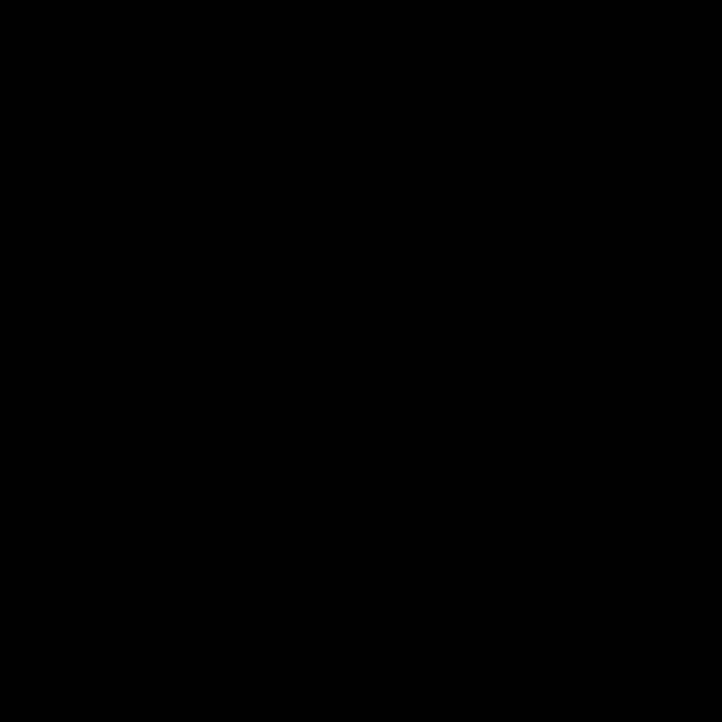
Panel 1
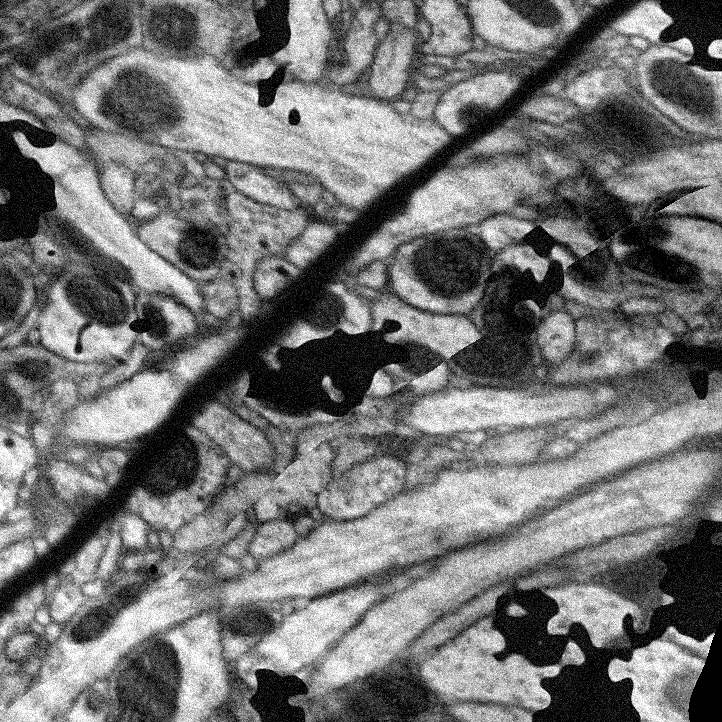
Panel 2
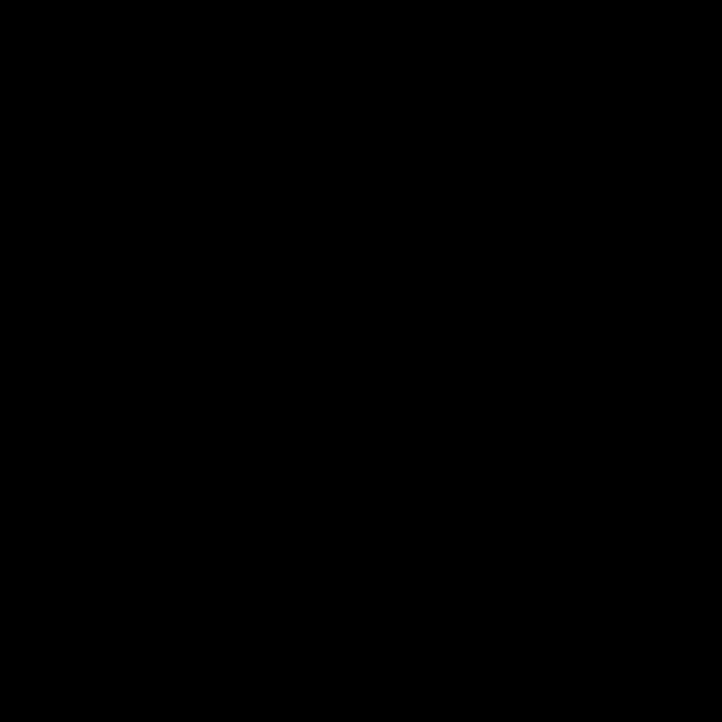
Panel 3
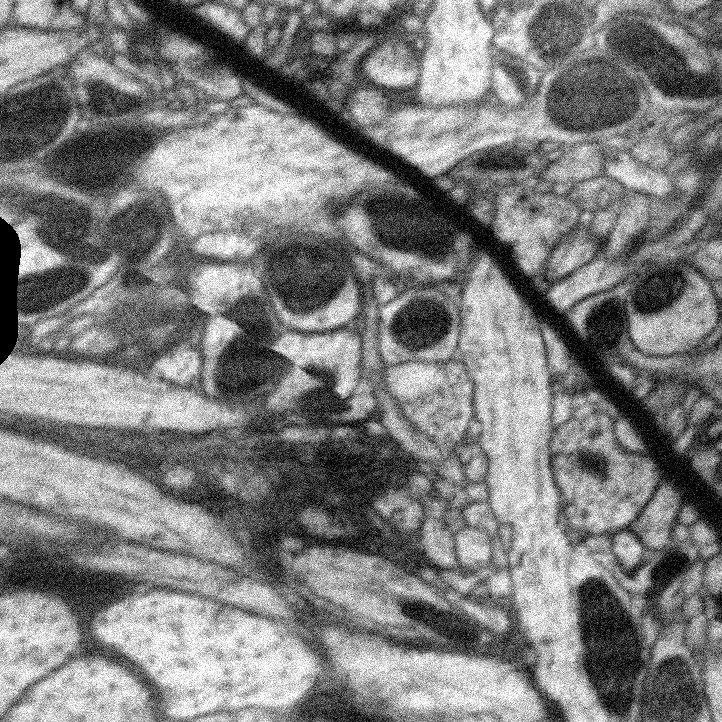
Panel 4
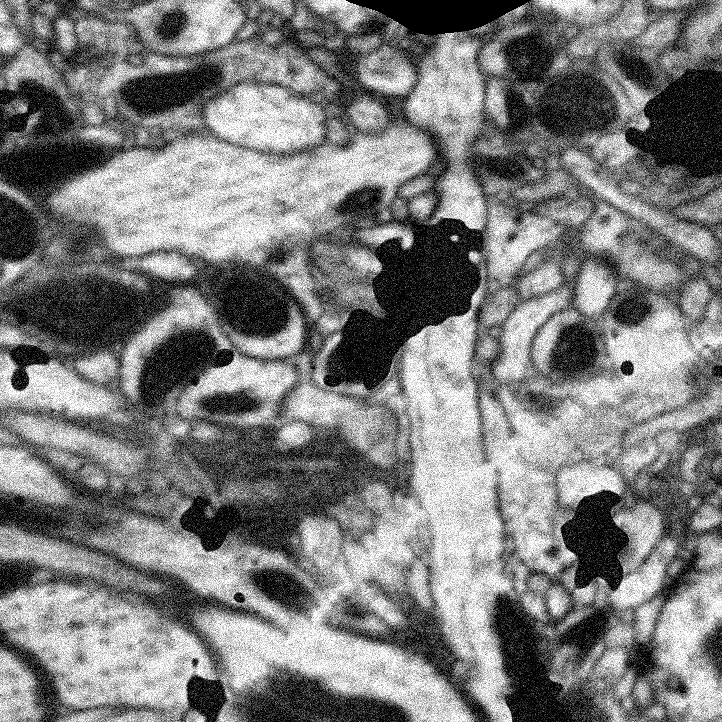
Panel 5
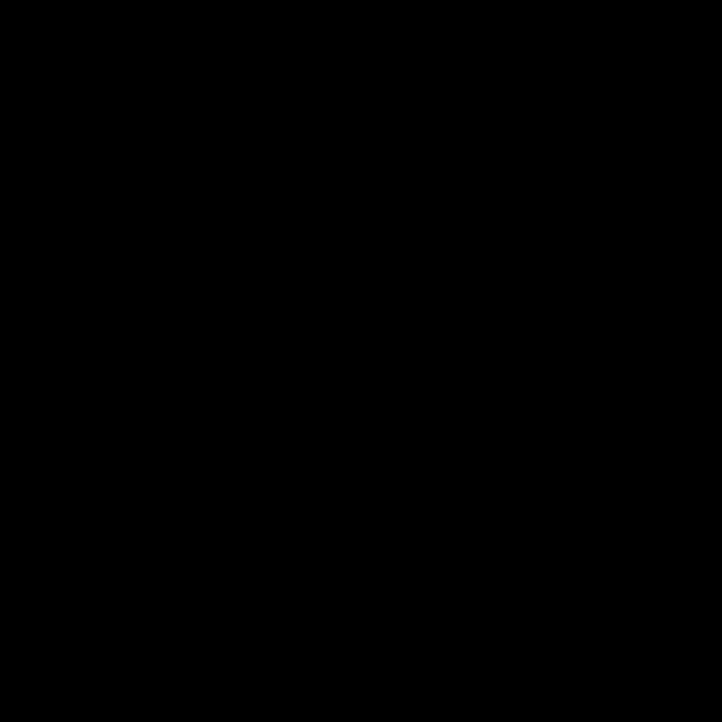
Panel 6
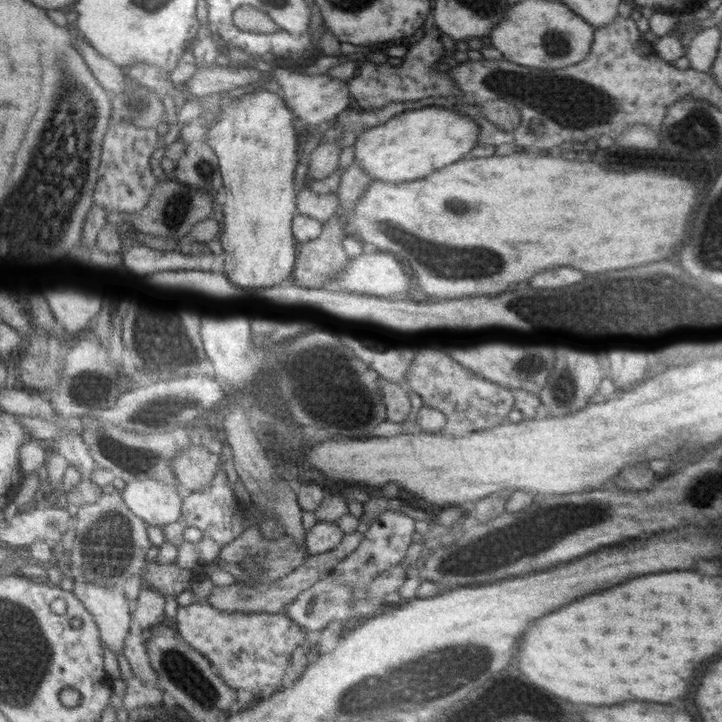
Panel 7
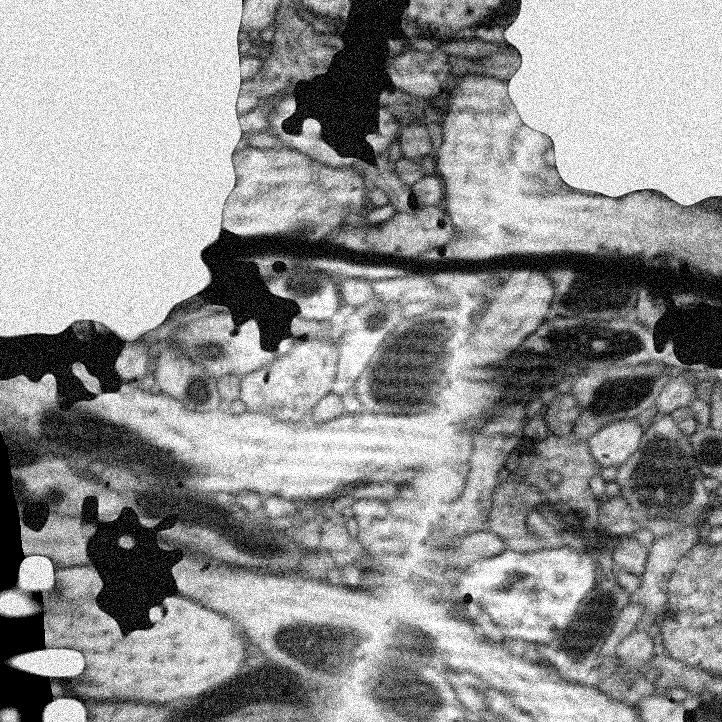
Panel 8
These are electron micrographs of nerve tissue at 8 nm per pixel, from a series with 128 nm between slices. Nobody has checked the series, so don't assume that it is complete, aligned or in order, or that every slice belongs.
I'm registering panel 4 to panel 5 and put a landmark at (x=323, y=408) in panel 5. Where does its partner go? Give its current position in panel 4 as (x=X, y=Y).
(x=380, y=384)

